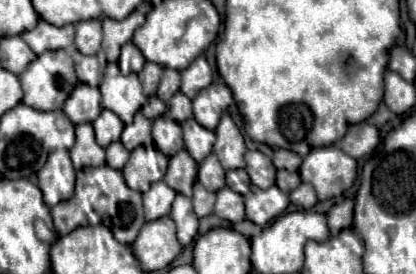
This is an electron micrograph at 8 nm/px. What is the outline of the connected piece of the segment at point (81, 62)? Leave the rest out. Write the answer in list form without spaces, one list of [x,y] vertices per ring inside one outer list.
[[[73,51],[71,57],[73,57],[73,63],[75,63],[75,71],[77,71],[79,81],[81,83],[87,83],[91,87],[97,87],[99,85],[99,79],[101,79],[97,57],[81,55],[79,51]]]

